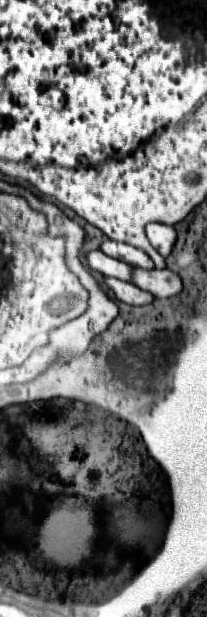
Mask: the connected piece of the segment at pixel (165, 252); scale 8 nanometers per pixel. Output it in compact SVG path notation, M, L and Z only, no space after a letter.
M148 223L146 237L162 257L168 257L172 251L172 245L176 241L176 231L174 231L174 227L164 225L164 223Z

